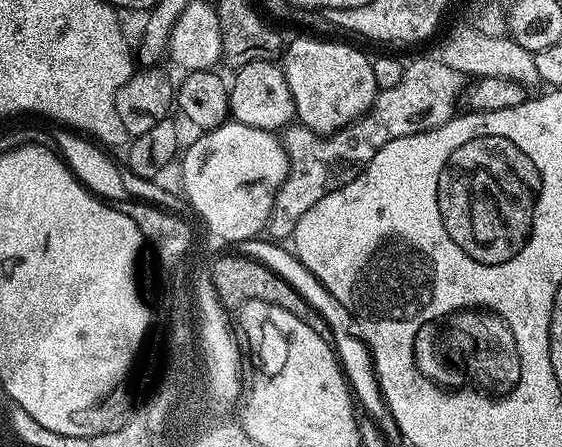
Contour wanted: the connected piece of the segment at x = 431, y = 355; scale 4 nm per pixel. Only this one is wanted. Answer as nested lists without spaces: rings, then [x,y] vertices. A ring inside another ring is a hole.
[[[488,302],[452,306],[445,318],[432,314],[416,326],[416,334],[412,334],[412,370],[432,390],[445,390],[446,384],[454,384],[458,392],[472,387],[488,402],[508,402],[524,382],[524,326],[512,326],[512,318],[496,306],[488,306]]]

